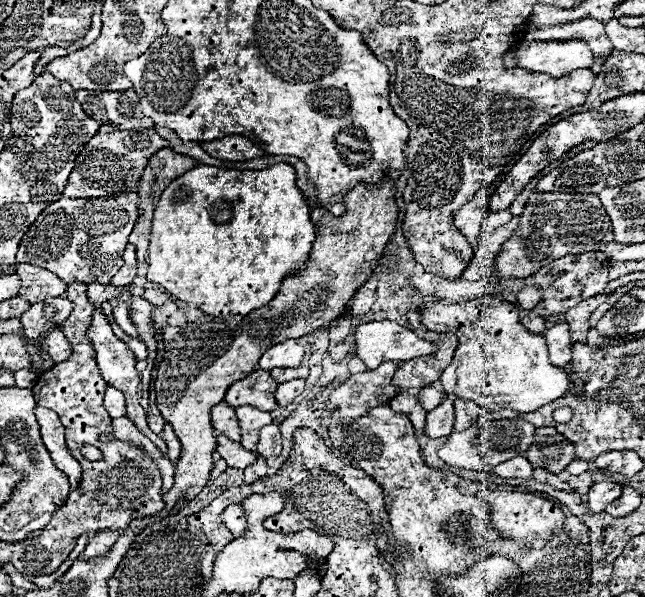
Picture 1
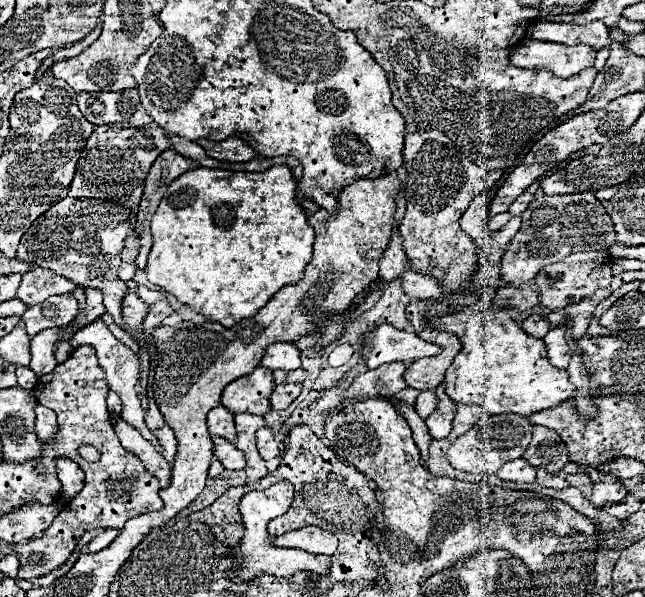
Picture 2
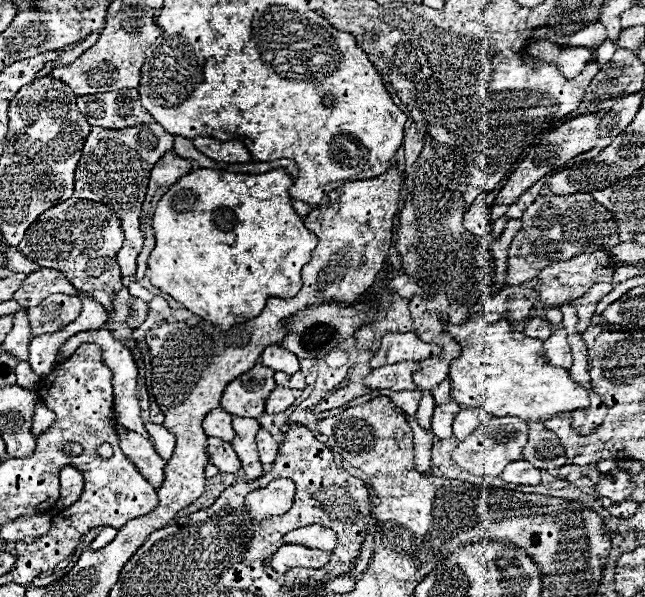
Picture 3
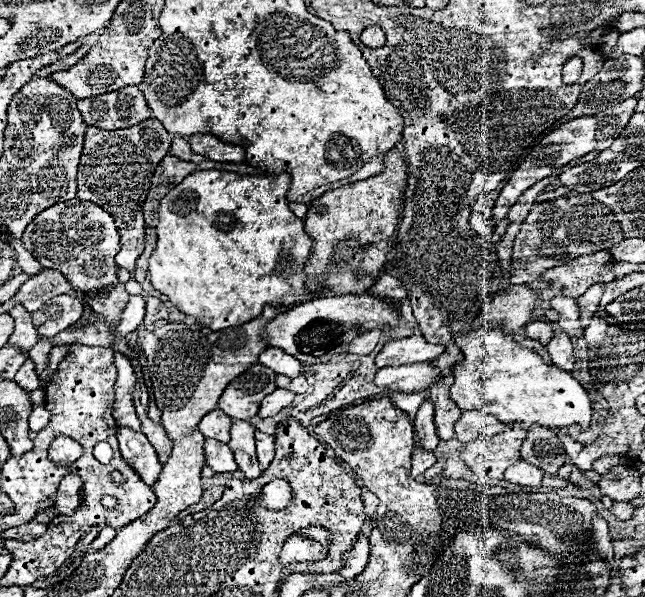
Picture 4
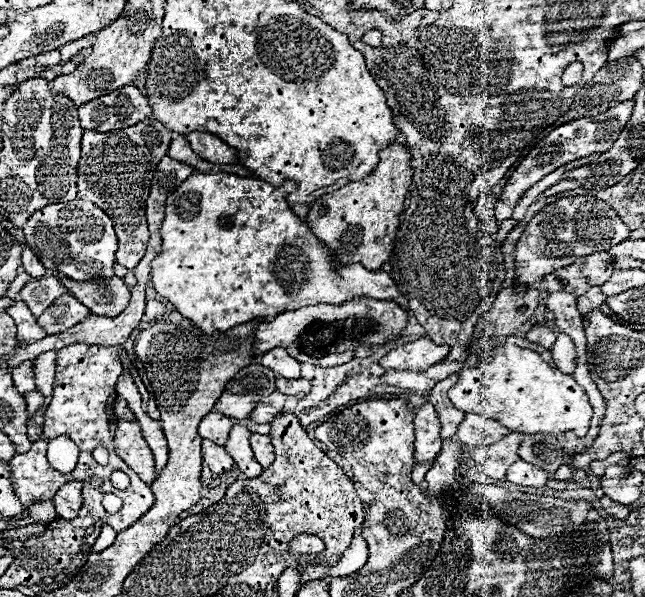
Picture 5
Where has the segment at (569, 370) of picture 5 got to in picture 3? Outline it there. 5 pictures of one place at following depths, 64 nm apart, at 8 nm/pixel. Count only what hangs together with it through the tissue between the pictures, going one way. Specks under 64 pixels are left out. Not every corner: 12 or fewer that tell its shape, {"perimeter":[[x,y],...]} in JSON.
{"perimeter":[[554,330],[544,340],[552,366],[570,368],[572,354],[566,330]]}

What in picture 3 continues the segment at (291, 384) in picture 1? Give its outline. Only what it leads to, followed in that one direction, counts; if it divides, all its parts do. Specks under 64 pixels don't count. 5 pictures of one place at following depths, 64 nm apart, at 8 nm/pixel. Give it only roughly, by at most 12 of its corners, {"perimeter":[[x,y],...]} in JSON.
{"perimeter":[[276,386],[266,400],[266,414],[284,412],[302,394]]}

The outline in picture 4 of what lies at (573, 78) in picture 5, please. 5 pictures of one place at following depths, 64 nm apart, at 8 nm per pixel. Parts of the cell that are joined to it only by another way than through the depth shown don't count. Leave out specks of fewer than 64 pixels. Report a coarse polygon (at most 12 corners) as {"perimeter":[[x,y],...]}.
{"perimeter":[[580,57],[564,62],[562,74],[566,84],[574,84],[583,69]]}

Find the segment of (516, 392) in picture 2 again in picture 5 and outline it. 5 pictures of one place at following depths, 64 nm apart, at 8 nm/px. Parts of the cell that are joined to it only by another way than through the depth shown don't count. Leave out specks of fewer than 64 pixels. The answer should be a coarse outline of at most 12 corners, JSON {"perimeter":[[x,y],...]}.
{"perimeter":[[520,336],[462,368],[448,398],[524,434],[588,432],[588,396]]}

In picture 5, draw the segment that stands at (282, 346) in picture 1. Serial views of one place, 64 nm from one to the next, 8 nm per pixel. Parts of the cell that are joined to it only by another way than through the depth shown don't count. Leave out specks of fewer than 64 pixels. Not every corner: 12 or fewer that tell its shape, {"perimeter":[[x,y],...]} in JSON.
{"perimeter":[[283,347],[257,359],[282,378],[300,378],[300,362]]}

